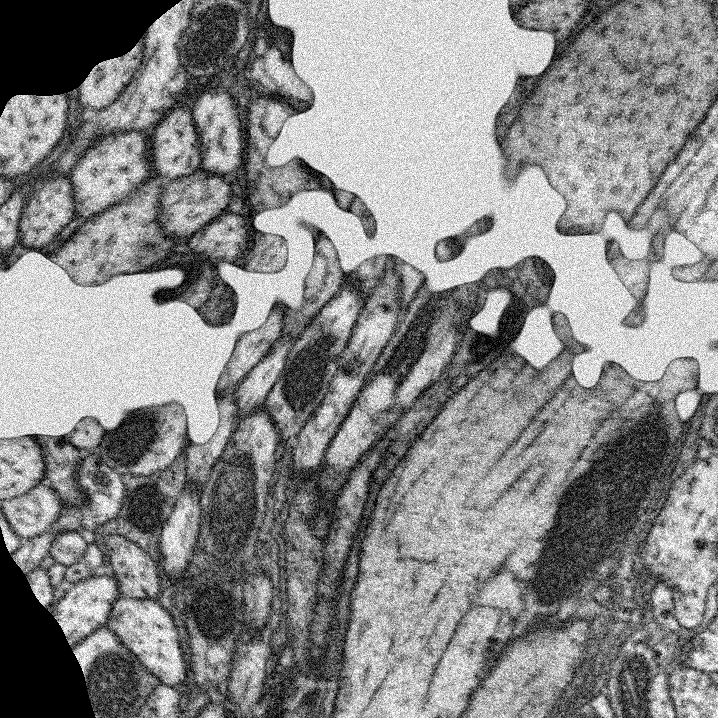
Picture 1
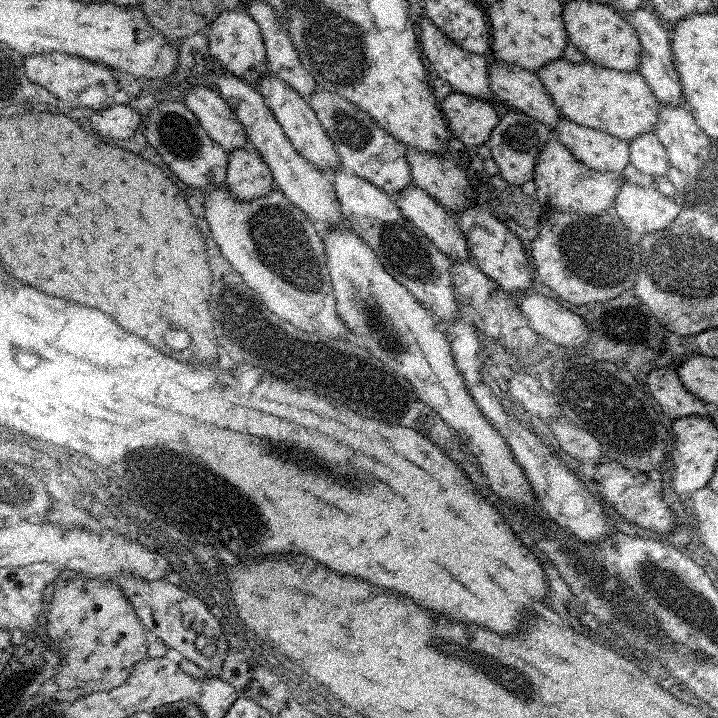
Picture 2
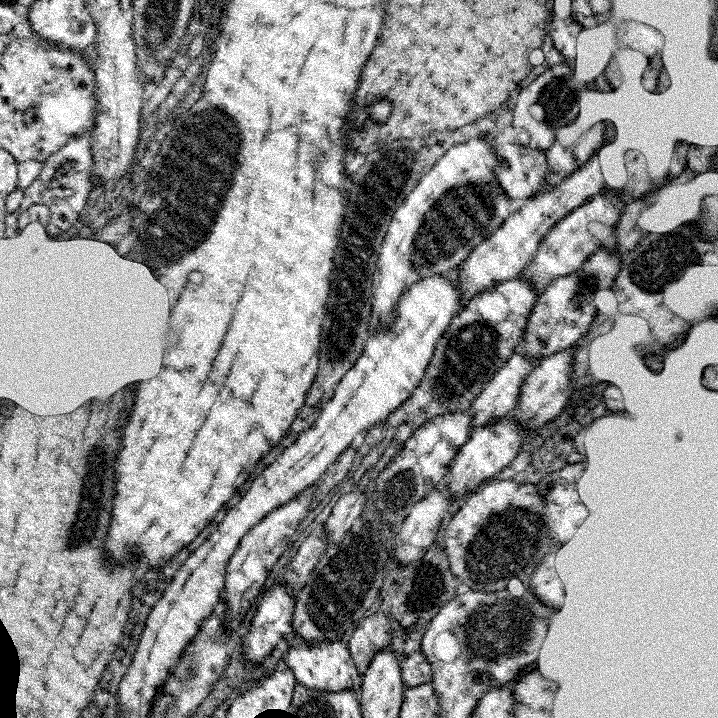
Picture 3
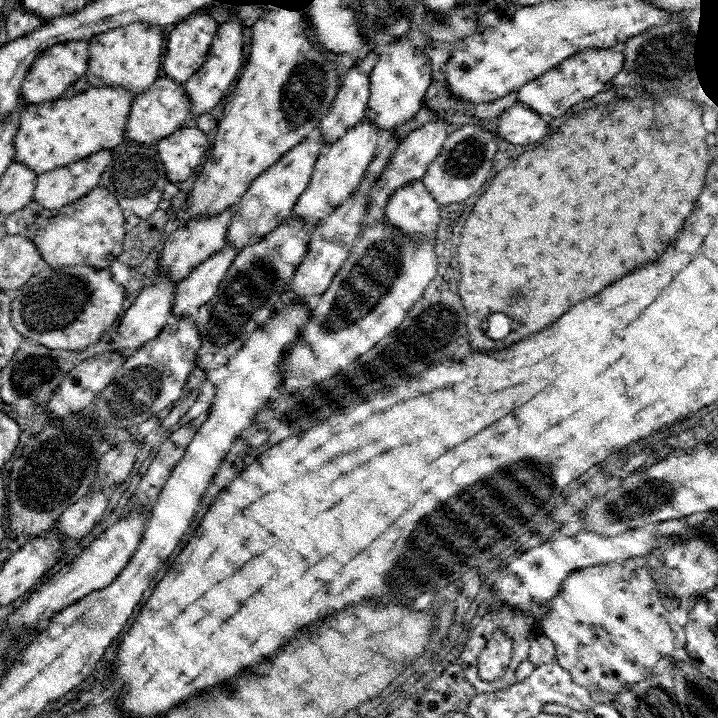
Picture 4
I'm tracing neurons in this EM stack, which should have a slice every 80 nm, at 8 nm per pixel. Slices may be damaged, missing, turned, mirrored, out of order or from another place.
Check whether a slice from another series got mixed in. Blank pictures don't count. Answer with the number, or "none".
none

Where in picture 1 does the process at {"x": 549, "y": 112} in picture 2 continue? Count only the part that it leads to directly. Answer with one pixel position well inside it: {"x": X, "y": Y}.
{"x": 195, "y": 200}

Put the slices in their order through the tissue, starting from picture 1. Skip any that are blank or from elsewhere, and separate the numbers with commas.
1, 4, 3, 2

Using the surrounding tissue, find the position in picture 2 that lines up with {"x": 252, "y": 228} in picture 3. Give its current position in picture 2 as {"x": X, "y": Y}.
{"x": 261, "y": 460}

